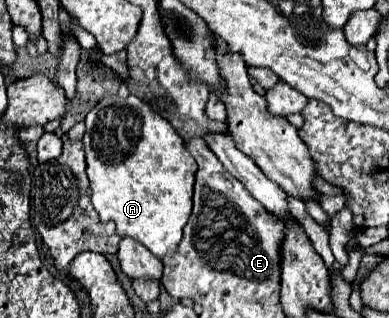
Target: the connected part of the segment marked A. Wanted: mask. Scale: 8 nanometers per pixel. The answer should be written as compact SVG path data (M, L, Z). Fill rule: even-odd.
M106 96L102 98L88 114L86 114L86 134L84 134L84 150L86 150L86 174L90 178L90 190L92 190L92 206L98 212L102 222L112 220L116 224L116 232L120 236L130 236L134 240L138 240L140 244L144 244L156 258L164 258L164 256L172 256L172 252L176 252L180 240L182 240L182 230L184 224L188 222L188 216L192 212L192 188L194 188L194 174L196 174L196 160L192 158L192 154L186 150L184 140L180 140L180 136L176 136L176 128L172 128L172 124L168 124L168 120L164 120L162 116L154 114L148 104L144 104L144 100L136 100L136 96Z

